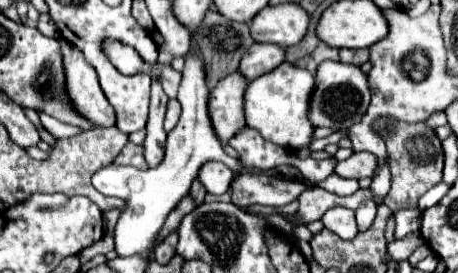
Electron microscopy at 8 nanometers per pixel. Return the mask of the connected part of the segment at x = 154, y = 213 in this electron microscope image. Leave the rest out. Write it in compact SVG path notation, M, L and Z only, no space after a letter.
M199 57L185 59L183 79L181 79L179 95L177 95L177 99L183 107L183 113L181 113L177 127L167 135L167 153L165 153L163 161L155 169L147 169L147 171L139 171L135 167L109 165L109 167L103 167L97 173L93 173L91 183L99 193L125 201L123 219L119 219L117 227L115 227L115 251L119 257L131 257L131 255L147 257L149 255L149 251L153 249L153 243L157 241L161 227L165 225L165 219L181 203L181 199L189 195L187 191L191 189L193 179L197 177L197 171L199 171L201 163L205 163L205 161L213 161L213 159L223 161L227 167L231 167L231 170L238 174L265 174L271 177L301 180L307 186L313 186L312 183L303 179L298 170L291 166L285 165L269 171L243 169L237 159L225 155L225 151L219 145L217 135L213 135L213 127L209 123L207 97L209 97L209 89L205 85L203 61Z

